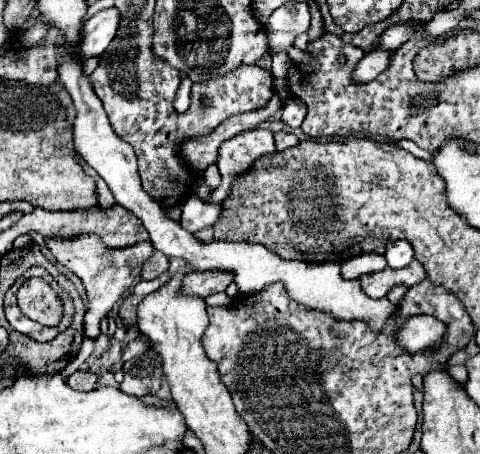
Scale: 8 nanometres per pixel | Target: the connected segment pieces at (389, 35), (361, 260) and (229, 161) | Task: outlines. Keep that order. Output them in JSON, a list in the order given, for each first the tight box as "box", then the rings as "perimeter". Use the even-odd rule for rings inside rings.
[{"box":[378,25,414,51],"perimeter":[[[394,25],[394,27],[390,27],[380,39],[382,39],[382,43],[378,45],[380,49],[388,49],[388,51],[396,51],[400,45],[404,45],[406,43],[406,39],[412,35],[412,29],[414,27],[410,27],[410,25]]]},{"box":[342,253,386,279],"perimeter":[[[362,253],[358,257],[352,257],[348,261],[342,263],[342,275],[346,279],[358,279],[360,275],[368,273],[368,271],[382,271],[386,267],[386,259],[384,255],[378,253]]]},{"box":[210,127,276,203],"perimeter":[[[256,127],[224,141],[218,149],[218,161],[216,161],[222,175],[222,183],[210,195],[210,203],[222,203],[230,195],[232,183],[244,177],[256,159],[272,153],[276,153],[276,147],[274,147],[274,135],[268,129]]]}]

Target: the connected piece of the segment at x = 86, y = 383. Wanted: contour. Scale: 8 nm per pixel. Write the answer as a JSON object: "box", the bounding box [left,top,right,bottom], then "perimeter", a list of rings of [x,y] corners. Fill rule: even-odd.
{"box":[66,371,98,391],"perimeter":[[[76,371],[72,377],[66,379],[66,383],[68,383],[72,389],[78,389],[78,391],[90,391],[90,389],[96,387],[96,379],[98,379],[96,373]]]}

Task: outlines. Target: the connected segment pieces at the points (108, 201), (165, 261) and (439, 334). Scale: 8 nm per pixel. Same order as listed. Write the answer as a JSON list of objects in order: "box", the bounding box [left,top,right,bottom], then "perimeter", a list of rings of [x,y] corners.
[{"box":[84,163,116,208],"perimeter":[[[84,163],[84,169],[86,169],[86,173],[88,173],[88,175],[90,175],[90,177],[94,178],[96,181],[98,203],[100,206],[102,208],[108,208],[116,204],[113,194],[98,173],[96,173],[96,171],[94,171],[94,169],[92,169],[88,163]]]},{"box":[140,251,170,281],"perimeter":[[[154,251],[152,257],[148,257],[148,261],[144,261],[142,265],[142,271],[140,271],[140,277],[144,281],[150,281],[150,279],[156,279],[158,275],[162,275],[170,265],[170,259],[164,257],[164,253],[160,251]]]},{"box":[396,315,446,353],"perimeter":[[[416,315],[406,321],[406,325],[398,331],[396,343],[406,347],[410,353],[424,351],[432,343],[438,343],[444,337],[446,325],[430,315]]]}]

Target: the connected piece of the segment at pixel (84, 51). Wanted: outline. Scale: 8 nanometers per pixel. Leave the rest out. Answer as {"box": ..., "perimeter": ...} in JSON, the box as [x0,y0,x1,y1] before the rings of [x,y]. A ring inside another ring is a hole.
{"box":[80,7,120,63],"perimeter":[[[114,7],[98,11],[94,17],[90,17],[84,23],[80,35],[80,61],[86,63],[90,57],[100,57],[110,45],[112,37],[116,35],[118,23],[120,23],[120,13]]]}

